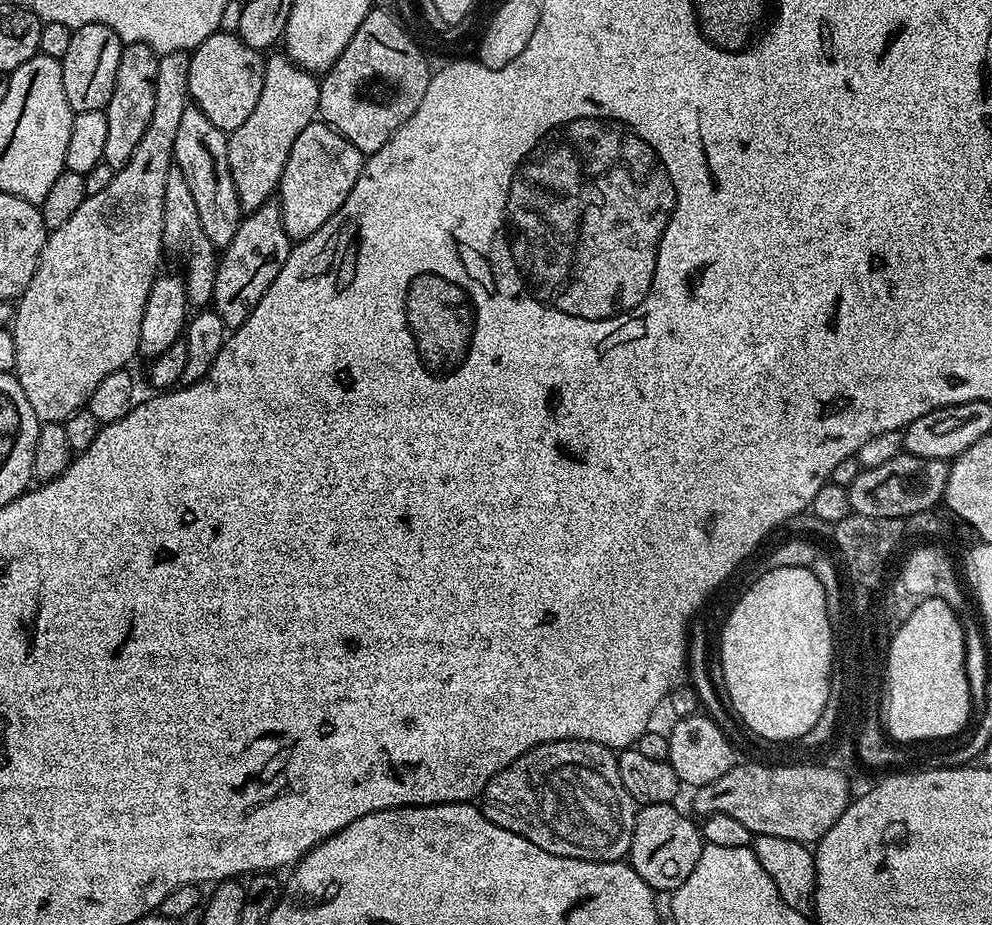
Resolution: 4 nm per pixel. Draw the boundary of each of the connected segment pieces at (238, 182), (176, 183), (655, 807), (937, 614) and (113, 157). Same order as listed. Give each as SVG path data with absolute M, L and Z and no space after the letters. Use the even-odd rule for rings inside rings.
M287 54L279 55L265 59L258 106L254 106L250 118L246 118L238 130L228 133L226 158L230 178L234 180L234 190L238 190L238 202L245 213L258 210L258 206L273 199L280 187L282 170L286 170L286 158L290 146L294 146L294 138L314 123L320 111L320 80L297 66Z
M175 166L166 178L166 198L164 199L164 252L177 256L184 267L182 279L186 298L193 309L200 310L211 305L214 294L214 278L218 263L218 250L206 238L202 230L202 222L198 222L198 206L194 206L194 197L190 194L190 186L186 178L182 178L182 170Z
M675 803L643 805L636 814L634 838L626 857L638 878L660 894L675 892L686 878L690 878L690 870L698 866L698 858L705 846L697 821L691 815L683 816L676 807Z
M938 598L921 600L913 608L916 609L904 621L899 621L889 642L888 696L882 712L887 735L901 745L911 740L959 737L960 731L969 727L968 715L972 712L972 692L964 669L964 628L956 617L957 609Z
M126 44L121 47L114 94L110 94L110 102L106 109L110 131L106 133L104 163L113 170L128 161L146 126L150 126L150 114L154 111L154 74L157 59L157 53L145 44Z

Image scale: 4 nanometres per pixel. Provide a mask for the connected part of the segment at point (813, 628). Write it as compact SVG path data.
M789 566L770 570L750 584L727 613L726 630L721 634L724 649L720 661L726 690L730 690L730 702L734 702L738 718L762 738L789 742L799 736L807 737L822 718L832 672L832 624L827 616L826 590L822 590L822 582L818 582L810 568Z

